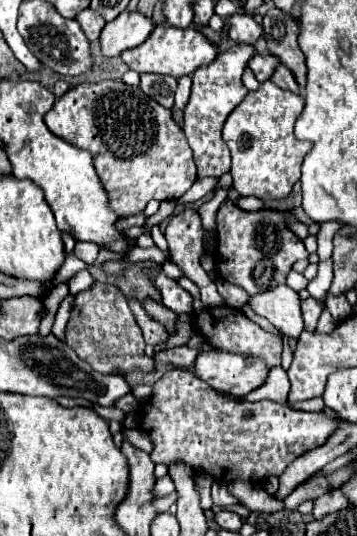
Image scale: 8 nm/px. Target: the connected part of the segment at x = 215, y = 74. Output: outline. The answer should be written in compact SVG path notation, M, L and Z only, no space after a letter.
M235 44L227 52L219 52L217 58L195 70L193 88L189 104L183 112L183 132L193 150L193 160L197 164L197 176L215 176L219 178L223 172L229 172L231 156L227 144L221 138L221 128L231 110L245 98L247 88L241 82L241 74L247 68L247 62L255 56L255 48L251 44Z

